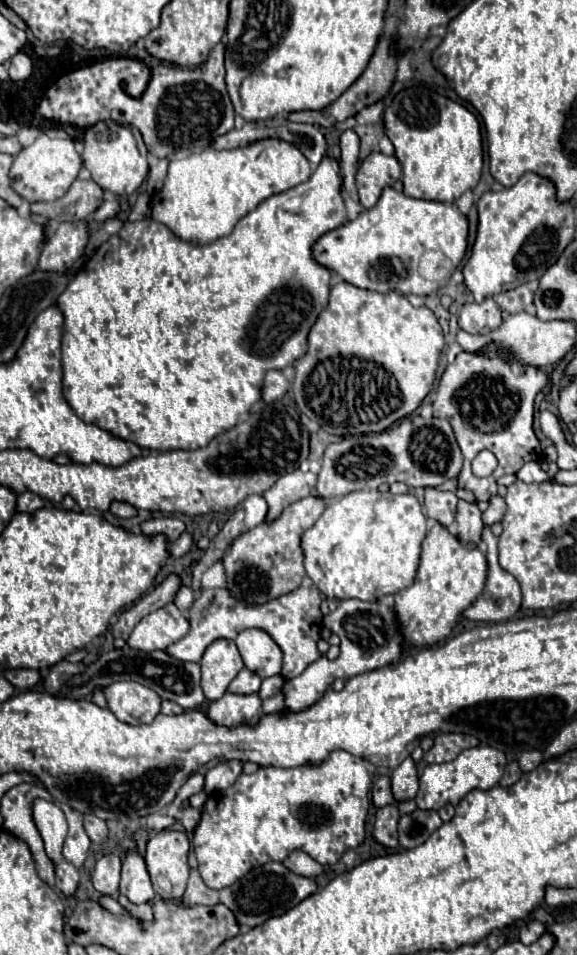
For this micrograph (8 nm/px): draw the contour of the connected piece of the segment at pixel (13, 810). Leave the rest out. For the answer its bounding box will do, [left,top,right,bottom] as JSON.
[1,783,55,885]

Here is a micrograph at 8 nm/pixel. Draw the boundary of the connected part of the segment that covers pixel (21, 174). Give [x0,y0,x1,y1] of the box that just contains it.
[9,126,83,203]

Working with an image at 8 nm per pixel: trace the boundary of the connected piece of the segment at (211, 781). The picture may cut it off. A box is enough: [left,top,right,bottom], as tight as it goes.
[205,759,243,793]

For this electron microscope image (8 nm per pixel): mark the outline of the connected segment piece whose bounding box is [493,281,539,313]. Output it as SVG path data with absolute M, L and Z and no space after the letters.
M529 281L529 283L523 283L521 287L517 289L511 289L511 291L505 291L501 295L495 295L495 303L505 311L505 313L519 313L523 311L527 305L533 303L535 291L537 291L537 283L539 281Z

